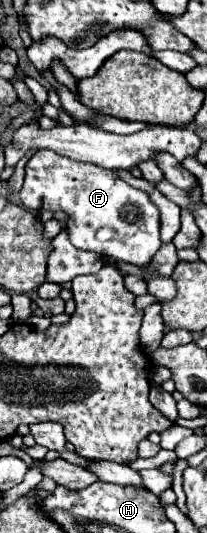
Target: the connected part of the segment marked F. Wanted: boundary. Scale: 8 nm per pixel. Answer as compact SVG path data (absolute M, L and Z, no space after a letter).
M40 149L26 165L26 177L24 177L24 185L20 189L20 199L28 211L54 211L54 213L58 209L64 211L68 215L68 219L66 219L68 239L74 243L74 247L88 249L88 251L94 251L104 257L112 257L114 261L138 265L146 273L144 281L148 285L148 293L154 295L158 301L170 301L176 295L176 281L172 277L162 277L156 271L150 271L150 263L162 245L160 213L144 191L130 187L124 179L118 177L118 173L102 169L94 163L74 161L74 159L58 155L54 151Z

